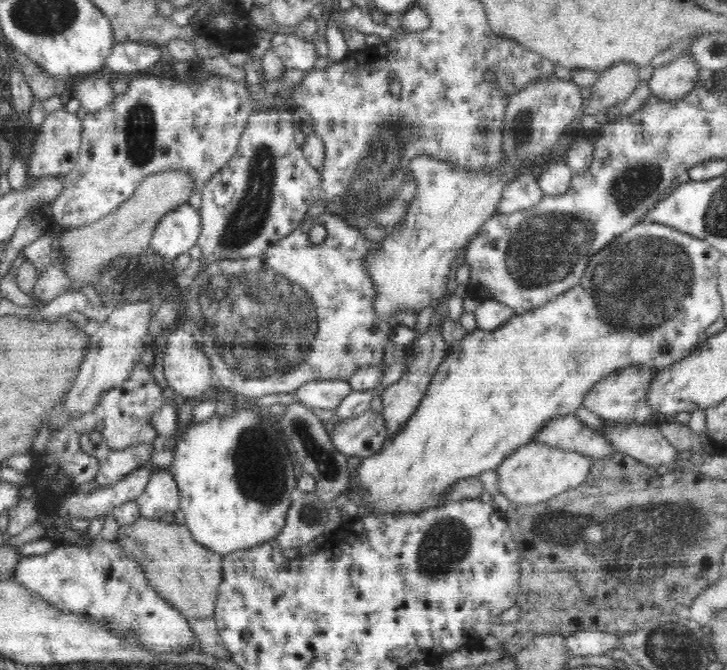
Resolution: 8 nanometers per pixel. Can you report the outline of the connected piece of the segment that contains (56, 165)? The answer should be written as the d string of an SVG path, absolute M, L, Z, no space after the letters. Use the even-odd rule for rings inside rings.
M64 107L45 115L40 126L40 132L35 132L31 152L27 154L28 174L32 178L48 178L48 176L63 176L75 168L80 152L82 121L76 113L70 113Z

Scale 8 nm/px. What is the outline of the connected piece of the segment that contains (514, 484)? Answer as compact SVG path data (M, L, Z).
M533 438L504 458L502 464L496 468L497 490L511 501L515 509L524 505L543 504L557 494L582 484L588 478L594 463L595 459L590 456L551 448Z

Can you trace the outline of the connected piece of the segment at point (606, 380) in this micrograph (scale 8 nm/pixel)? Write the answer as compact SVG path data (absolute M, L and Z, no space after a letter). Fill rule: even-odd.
M632 365L605 376L588 390L581 406L588 409L588 411L594 411L596 416L609 422L636 422L641 424L644 420L650 420L650 418L654 418L656 411L648 405L648 390L650 390L650 384L652 384L652 378L654 378L656 371L655 369Z

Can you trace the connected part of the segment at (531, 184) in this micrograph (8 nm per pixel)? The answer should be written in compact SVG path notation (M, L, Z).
M531 169L522 171L515 179L505 184L498 201L497 212L512 214L517 210L530 208L542 198L542 195L544 194Z

